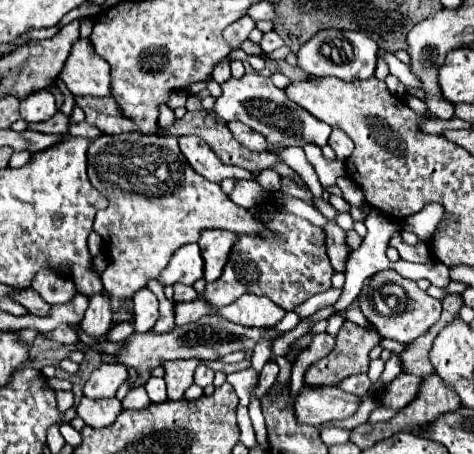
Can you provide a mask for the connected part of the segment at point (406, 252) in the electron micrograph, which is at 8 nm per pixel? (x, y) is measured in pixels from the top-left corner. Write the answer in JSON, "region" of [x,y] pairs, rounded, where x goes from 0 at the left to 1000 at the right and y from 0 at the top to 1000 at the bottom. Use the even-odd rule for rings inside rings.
{"region":[[[829,520],[821,540],[838,548],[850,573],[890,581],[907,575],[907,553],[899,535],[861,540],[846,529],[846,520]]]}

